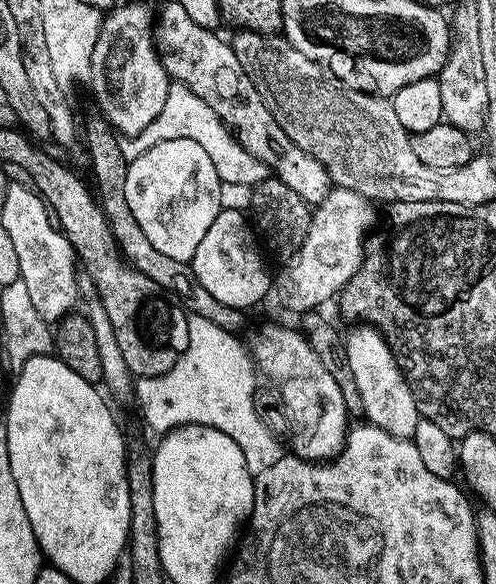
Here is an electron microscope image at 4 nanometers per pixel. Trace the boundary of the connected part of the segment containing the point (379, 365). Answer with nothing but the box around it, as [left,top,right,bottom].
[344,324,419,439]

